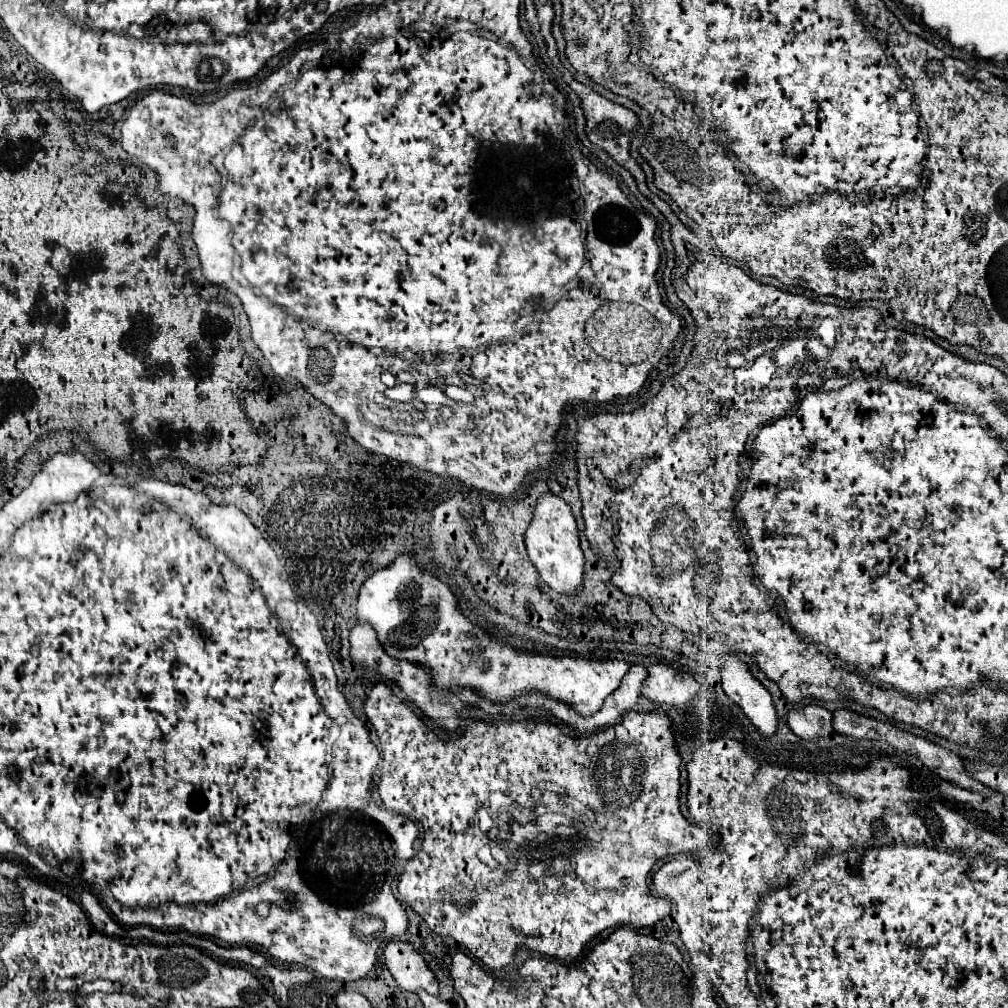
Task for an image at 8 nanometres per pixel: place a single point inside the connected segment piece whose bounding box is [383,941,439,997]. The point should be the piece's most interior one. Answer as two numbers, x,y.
410,971

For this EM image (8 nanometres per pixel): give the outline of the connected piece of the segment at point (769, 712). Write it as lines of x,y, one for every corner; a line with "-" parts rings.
727,657
721,669
721,687
725,695
743,709
751,725
763,735
765,741
773,741
779,729
779,717
771,701
769,691
749,673
747,665
737,657

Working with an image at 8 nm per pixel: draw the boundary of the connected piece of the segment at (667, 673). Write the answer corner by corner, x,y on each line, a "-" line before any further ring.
651,665
649,677
643,685
643,697
657,707
685,707
697,697
699,689
701,685
691,675
667,665

